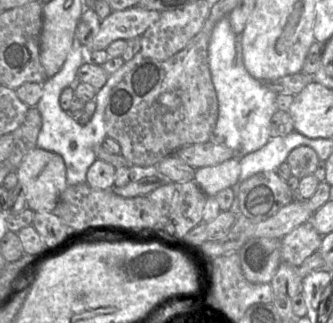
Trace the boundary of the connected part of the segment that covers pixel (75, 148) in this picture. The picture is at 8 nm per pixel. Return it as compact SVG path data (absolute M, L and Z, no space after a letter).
M74 37L73 48L69 52L60 71L46 80L43 84L42 97L36 105L40 112L42 127L37 138L37 147L46 151L53 152L62 157L66 167L66 182L68 186L86 183L86 174L89 167L96 159L94 148L102 145L106 139L104 126L104 111L111 89L132 70L137 63L144 57L138 52L132 59L124 64L113 74L111 74L105 85L97 91L94 99L96 108L93 116L84 126L79 125L68 112L65 112L60 104L59 98L62 91L73 85L77 80L77 73L81 65L86 61L85 48Z

